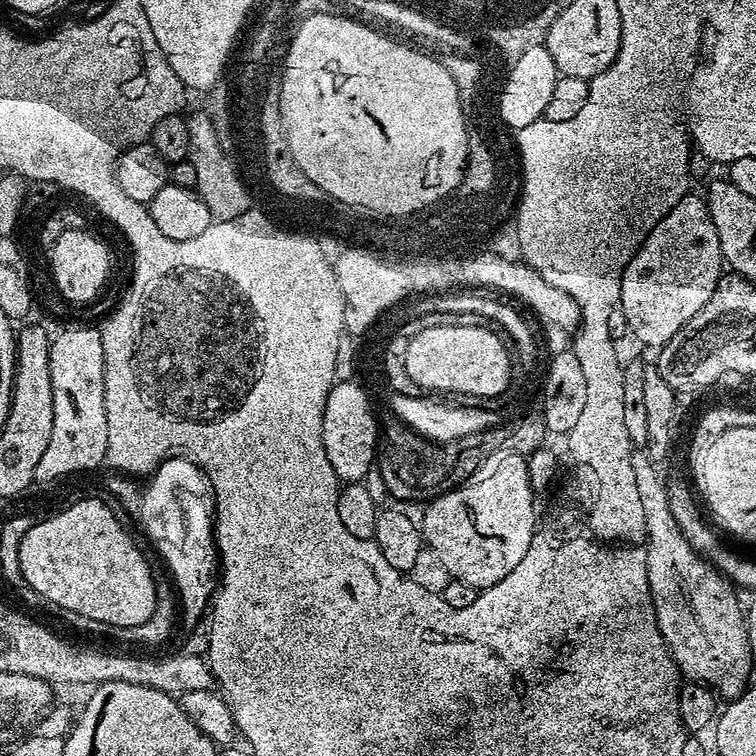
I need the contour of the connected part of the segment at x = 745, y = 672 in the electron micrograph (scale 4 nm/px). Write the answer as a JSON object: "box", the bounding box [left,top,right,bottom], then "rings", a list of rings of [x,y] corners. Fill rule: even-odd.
{"box":[632,451,754,701],"rings":[[[633,451],[632,465],[634,466],[634,482],[638,485],[638,499],[642,501],[642,515],[646,517],[646,547],[644,548],[644,553],[646,554],[646,574],[650,582],[650,594],[652,595],[652,605],[654,606],[654,614],[658,622],[658,630],[666,642],[668,652],[672,656],[672,661],[680,667],[681,677],[685,681],[694,684],[705,684],[707,688],[712,689],[716,693],[717,697],[723,698],[725,701],[735,700],[737,696],[744,693],[745,688],[748,687],[750,681],[753,679],[752,660],[754,660],[754,653],[750,650],[750,642],[748,641],[748,621],[746,619],[745,605],[743,603],[740,605],[740,600],[736,597],[736,593],[738,593],[737,589],[733,587],[727,576],[697,553],[693,546],[690,546],[690,542],[686,540],[686,535],[679,529],[678,522],[674,520],[674,515],[670,512],[665,477],[662,475],[662,472],[660,474],[659,470],[656,469],[659,467],[648,457],[647,451]]]}

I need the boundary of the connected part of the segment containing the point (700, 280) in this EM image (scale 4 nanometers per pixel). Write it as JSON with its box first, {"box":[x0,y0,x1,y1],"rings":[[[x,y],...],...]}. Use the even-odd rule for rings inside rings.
{"box":[619,194,722,350],"rings":[[[685,194],[676,205],[666,214],[645,238],[638,251],[632,255],[624,271],[624,277],[620,283],[619,311],[628,323],[627,331],[644,344],[649,344],[652,350],[658,350],[678,330],[710,302],[710,294],[714,294],[714,286],[718,286],[722,275],[722,257],[718,246],[718,230],[714,230],[714,222],[710,218],[710,210],[703,199],[700,200],[693,194]]]}

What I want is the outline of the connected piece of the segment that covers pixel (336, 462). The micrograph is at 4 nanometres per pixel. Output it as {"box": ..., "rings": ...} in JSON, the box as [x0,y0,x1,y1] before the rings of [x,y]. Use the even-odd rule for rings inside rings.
{"box":[322,379,378,482],"rings":[[[355,379],[333,384],[322,414],[322,446],[326,446],[326,458],[330,458],[330,466],[334,466],[334,474],[342,482],[363,481],[378,456],[376,416],[364,391],[365,385]]]}

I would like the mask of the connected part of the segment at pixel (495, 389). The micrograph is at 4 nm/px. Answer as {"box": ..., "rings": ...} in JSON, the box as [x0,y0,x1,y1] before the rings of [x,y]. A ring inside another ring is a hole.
{"box":[405,324,514,398],"rings":[[[436,324],[433,328],[424,328],[419,333],[418,331],[413,335],[409,346],[406,349],[406,358],[405,358],[405,368],[407,374],[410,378],[414,380],[423,390],[427,390],[429,393],[438,394],[434,392],[457,392],[460,396],[477,396],[477,398],[483,398],[485,396],[496,396],[500,395],[503,392],[509,391],[510,385],[508,383],[512,380],[512,366],[514,368],[514,360],[510,355],[510,348],[507,343],[502,339],[501,333],[499,331],[493,330],[491,332],[488,328],[479,328],[476,324]]]}

